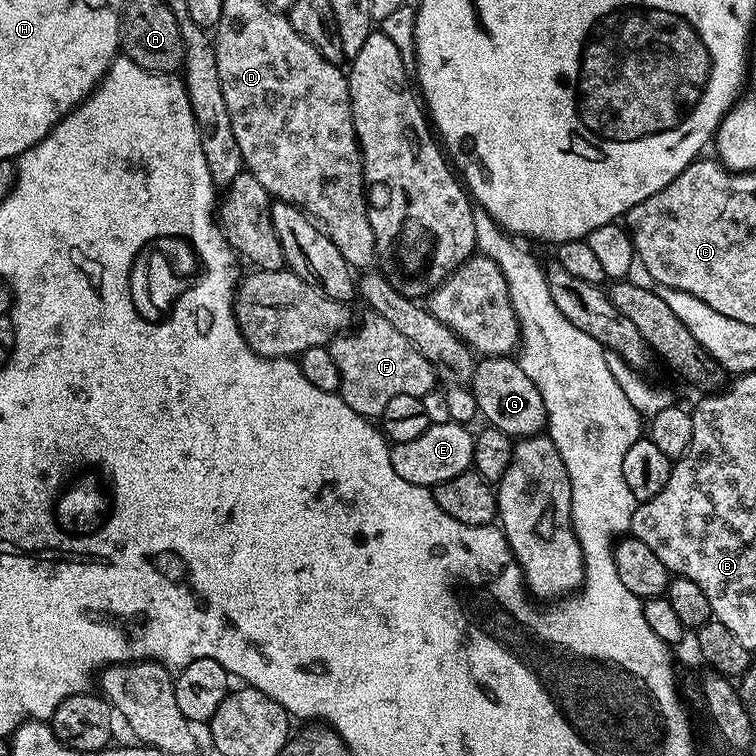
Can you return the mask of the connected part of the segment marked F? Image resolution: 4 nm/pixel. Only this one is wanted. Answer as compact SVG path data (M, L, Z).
M375 314L357 323L352 331L341 334L327 345L327 350L334 358L334 366L340 371L339 395L359 416L369 418L379 417L386 410L390 398L398 398L398 394L407 396L424 397L427 392L435 389L438 377L426 358L417 350L410 341L386 318Z

